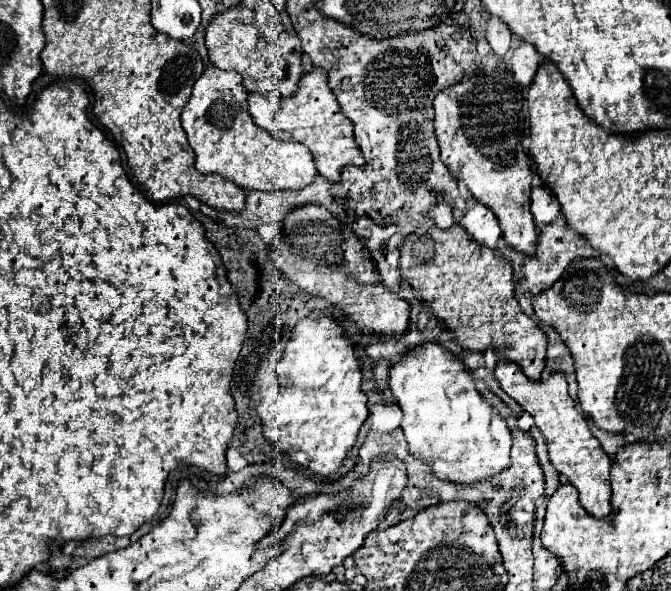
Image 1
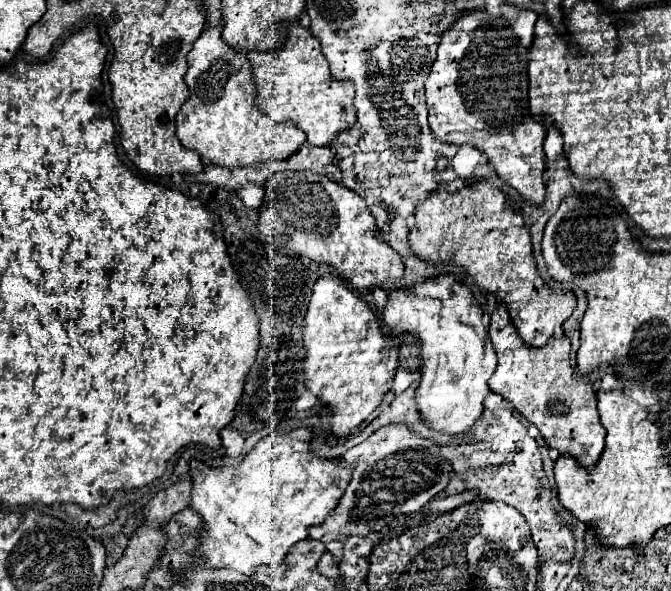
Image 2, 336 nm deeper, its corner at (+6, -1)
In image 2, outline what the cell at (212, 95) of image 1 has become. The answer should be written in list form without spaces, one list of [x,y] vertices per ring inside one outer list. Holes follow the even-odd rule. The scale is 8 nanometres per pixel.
[[[222,25],[208,27],[194,41],[192,51],[188,53],[188,73],[186,85],[190,89],[188,101],[176,115],[176,135],[184,147],[200,153],[204,163],[214,163],[222,167],[246,167],[252,163],[264,163],[272,159],[286,159],[298,151],[298,147],[306,141],[304,131],[300,131],[290,121],[274,121],[256,105],[256,83],[252,81],[252,63],[248,61],[244,51],[236,51],[228,47],[222,39]]]

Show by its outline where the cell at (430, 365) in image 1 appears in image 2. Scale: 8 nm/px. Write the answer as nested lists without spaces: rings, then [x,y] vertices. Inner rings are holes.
[[[452,273],[428,277],[408,291],[396,289],[388,295],[384,323],[390,329],[408,329],[420,341],[422,381],[416,389],[416,405],[434,431],[464,433],[484,411],[482,401],[490,393],[488,379],[496,369],[496,353],[482,315],[476,295]]]

